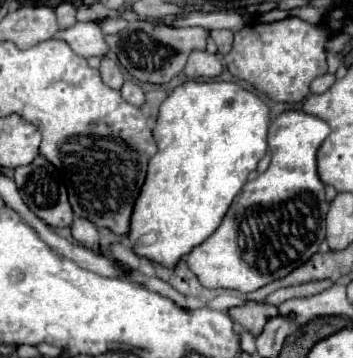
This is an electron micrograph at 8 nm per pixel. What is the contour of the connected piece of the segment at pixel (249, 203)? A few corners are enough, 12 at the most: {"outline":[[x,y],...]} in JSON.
{"outline":[[270,123],[270,167],[184,257],[250,293],[324,241],[316,153],[328,123]]}

